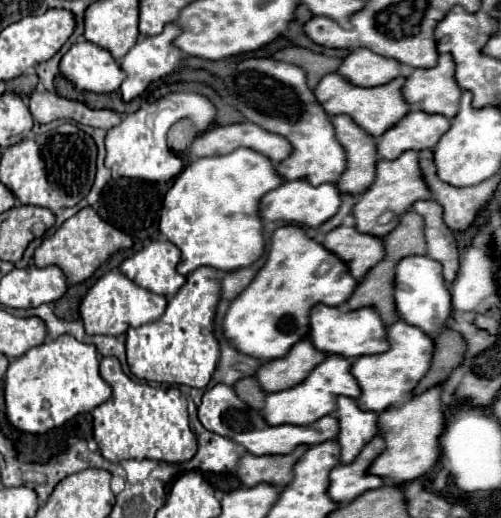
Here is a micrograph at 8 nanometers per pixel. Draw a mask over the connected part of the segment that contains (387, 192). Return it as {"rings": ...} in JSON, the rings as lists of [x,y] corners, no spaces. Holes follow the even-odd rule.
{"rings":[[[405,151],[401,157],[393,159],[393,161],[385,161],[381,159],[377,163],[377,179],[375,183],[365,191],[361,193],[359,201],[355,203],[353,207],[353,217],[355,217],[355,227],[357,231],[361,233],[369,233],[369,235],[375,235],[375,237],[383,237],[387,235],[389,231],[395,229],[399,217],[403,213],[407,213],[415,201],[419,199],[431,199],[431,193],[429,189],[425,189],[425,181],[421,181],[421,169],[419,169],[419,153],[417,151]],[[385,211],[393,211],[395,217],[381,225],[379,223],[379,217],[385,213]]]}

